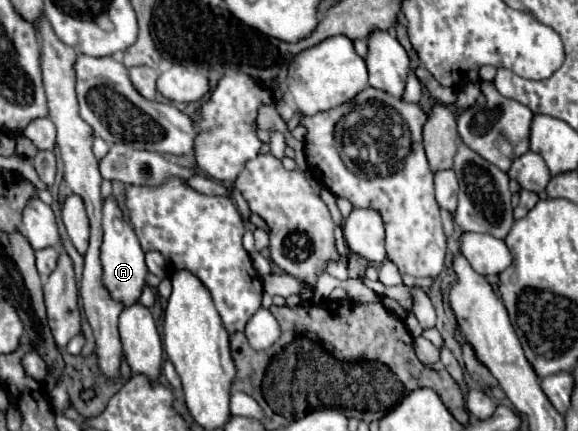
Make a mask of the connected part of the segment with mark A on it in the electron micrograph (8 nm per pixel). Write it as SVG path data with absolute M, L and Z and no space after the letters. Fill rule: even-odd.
M114 199L104 201L102 229L104 229L104 239L102 239L102 247L100 247L102 283L108 289L110 297L114 297L114 301L122 301L124 307L136 305L140 301L142 289L146 285L148 269L146 269L146 263L144 263L144 251L140 249L138 237L136 237L134 229L130 227L130 223L122 219L122 213L120 213Z

